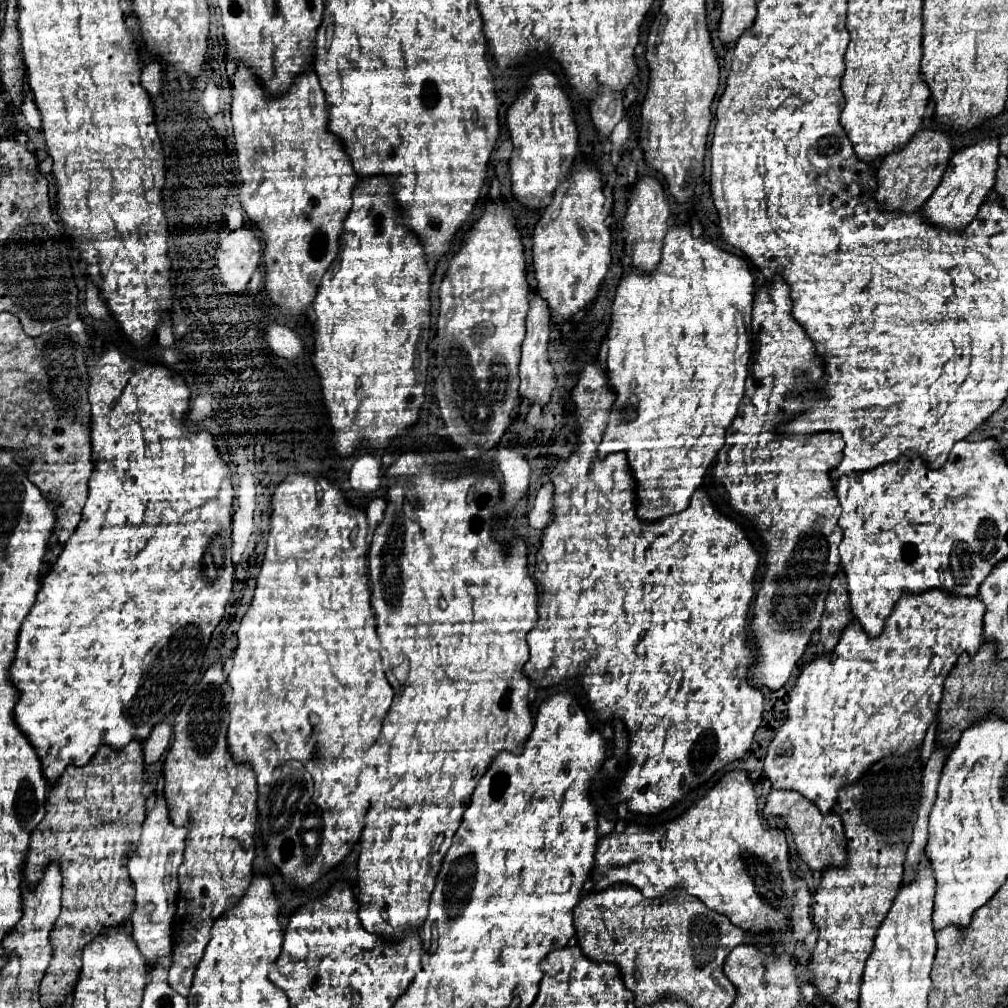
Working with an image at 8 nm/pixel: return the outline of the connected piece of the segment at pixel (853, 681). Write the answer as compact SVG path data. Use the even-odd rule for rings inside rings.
M926 591L922 595L902 595L886 621L884 633L870 639L858 621L842 631L842 639L830 655L820 655L802 667L790 693L788 717L768 747L764 777L772 789L792 789L818 805L822 815L832 813L838 791L858 783L860 777L878 761L890 755L906 755L920 749L922 739L938 713L944 679L962 653L974 657L984 643L982 635L984 605L978 597L956 597L946 591Z

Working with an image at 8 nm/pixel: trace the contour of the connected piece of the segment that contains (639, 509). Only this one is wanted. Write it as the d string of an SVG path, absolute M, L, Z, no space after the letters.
M682 225L682 227L672 227L666 235L664 249L662 249L662 261L658 269L650 275L642 275L638 271L628 273L616 291L616 299L612 305L612 323L608 331L608 377L610 377L610 389L616 395L614 407L610 409L610 417L606 421L606 429L602 433L602 443L598 445L598 457L606 457L608 453L624 453L628 467L632 471L632 477L636 481L636 513L642 521L658 521L668 515L680 513L688 507L692 493L704 483L706 469L718 455L718 449L724 445L724 435L726 429L730 427L732 419L736 417L738 405L744 397L744 381L748 377L748 361L750 361L750 349L752 349L752 339L750 339L750 323L752 323L752 299L754 299L754 279L750 273L748 263L742 257L734 257L728 251L718 249L712 241L700 237L692 237L692 227Z

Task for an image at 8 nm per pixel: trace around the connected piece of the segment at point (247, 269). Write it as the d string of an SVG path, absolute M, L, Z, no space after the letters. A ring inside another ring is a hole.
M242 227L228 233L216 257L216 267L220 271L220 281L226 293L242 293L252 279L252 273L260 265L262 247L256 231L252 227Z

